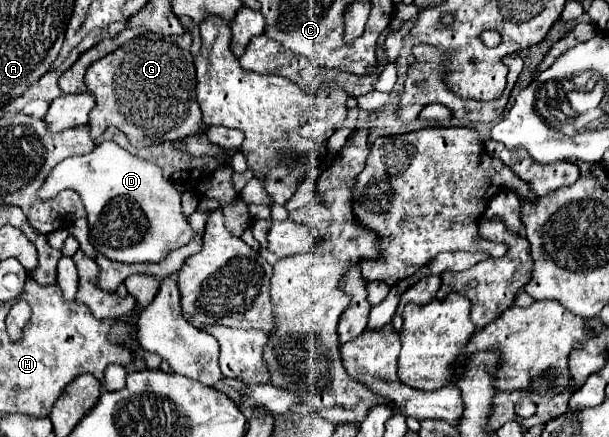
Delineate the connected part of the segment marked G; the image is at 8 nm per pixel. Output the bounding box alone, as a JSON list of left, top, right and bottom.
[45,33,207,147]

